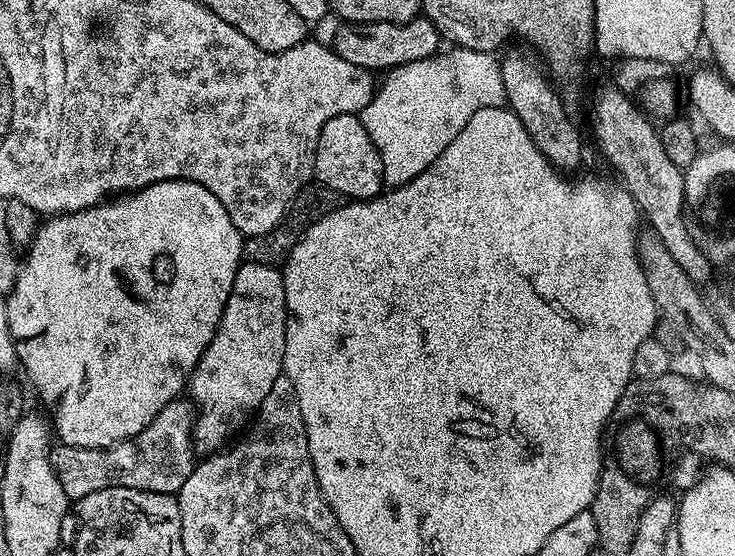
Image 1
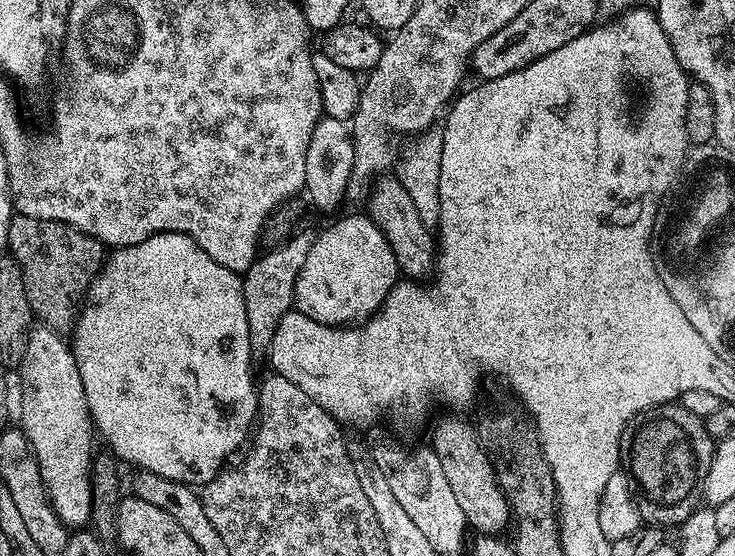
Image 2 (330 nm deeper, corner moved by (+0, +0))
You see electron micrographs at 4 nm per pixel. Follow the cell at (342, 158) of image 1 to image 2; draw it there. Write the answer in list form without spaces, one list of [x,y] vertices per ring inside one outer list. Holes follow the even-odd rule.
[[[384,174],[373,183],[366,197],[366,215],[382,230],[386,242],[390,242],[390,250],[394,250],[396,267],[405,277],[427,277],[435,269],[437,241],[434,239],[433,229],[422,222],[418,209],[414,207],[414,201],[410,194],[406,194],[406,186],[392,174]],[[428,272],[428,273],[427,273]]]

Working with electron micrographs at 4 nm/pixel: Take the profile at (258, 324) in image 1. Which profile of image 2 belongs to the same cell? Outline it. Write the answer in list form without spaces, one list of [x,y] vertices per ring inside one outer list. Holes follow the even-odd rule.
[[[366,214],[344,216],[334,221],[321,236],[313,239],[310,252],[298,270],[294,308],[299,315],[314,318],[314,322],[319,324],[356,326],[380,310],[382,302],[396,283],[398,269],[394,250],[390,250],[390,242],[386,242],[382,230],[378,230],[376,223]]]

